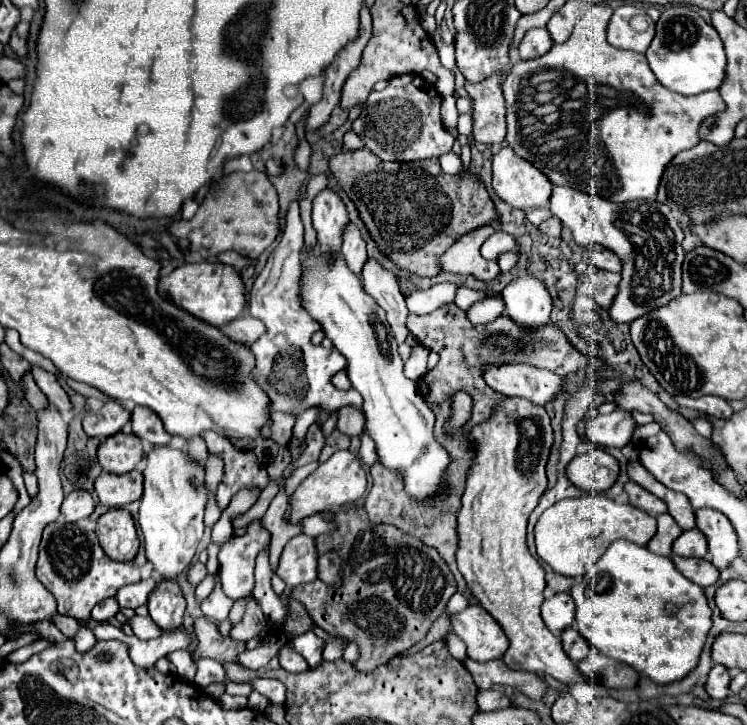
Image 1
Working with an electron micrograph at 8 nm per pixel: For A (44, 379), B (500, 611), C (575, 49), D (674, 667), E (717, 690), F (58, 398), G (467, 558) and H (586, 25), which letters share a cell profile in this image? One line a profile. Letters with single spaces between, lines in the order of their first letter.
A F
B G
C H
D
E

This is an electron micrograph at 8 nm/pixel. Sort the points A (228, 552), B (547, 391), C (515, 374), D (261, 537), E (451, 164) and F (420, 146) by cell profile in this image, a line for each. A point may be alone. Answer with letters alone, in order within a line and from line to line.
A D
B C
E
F

